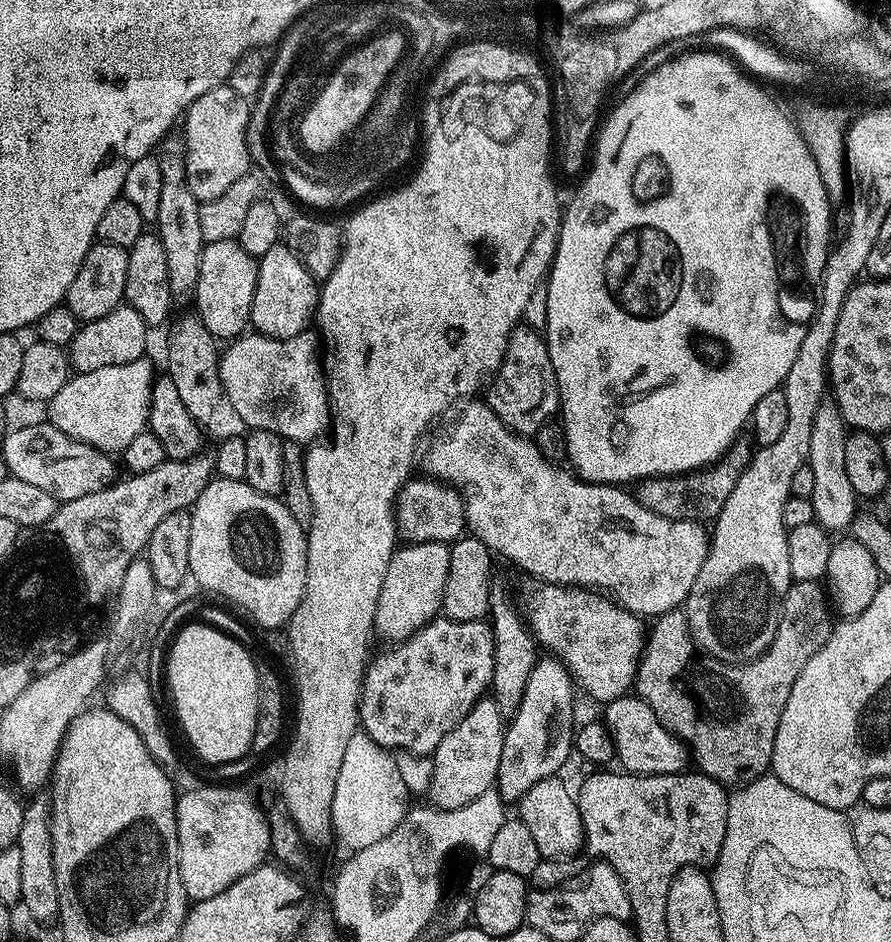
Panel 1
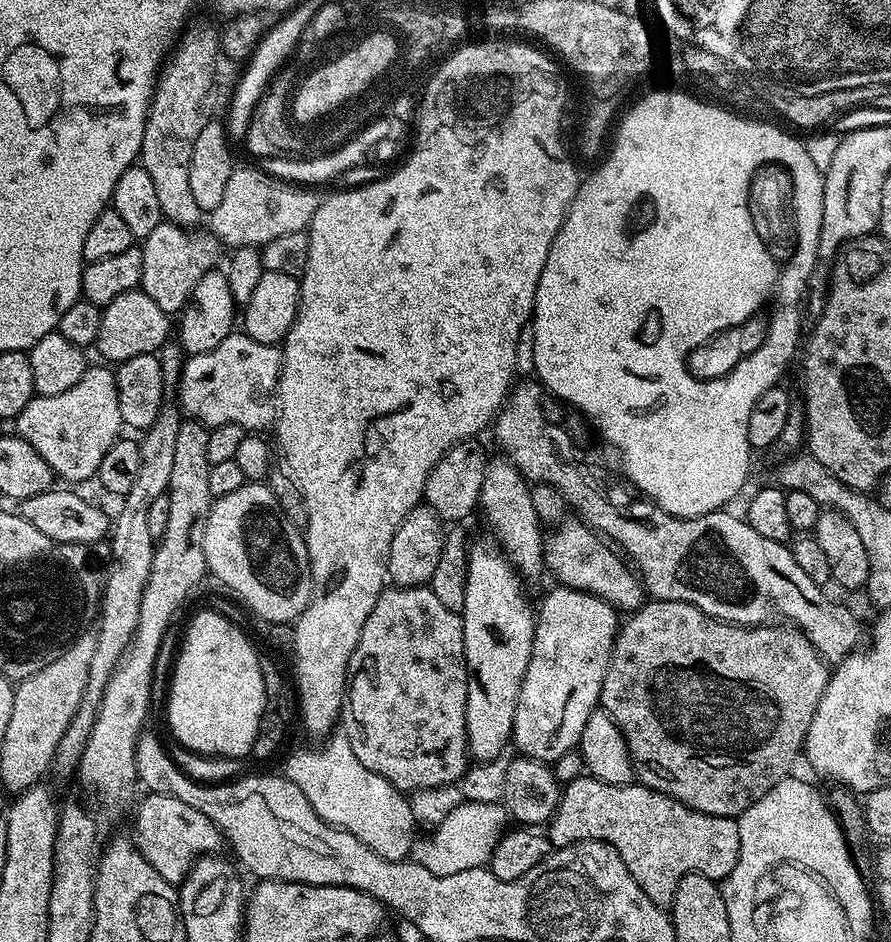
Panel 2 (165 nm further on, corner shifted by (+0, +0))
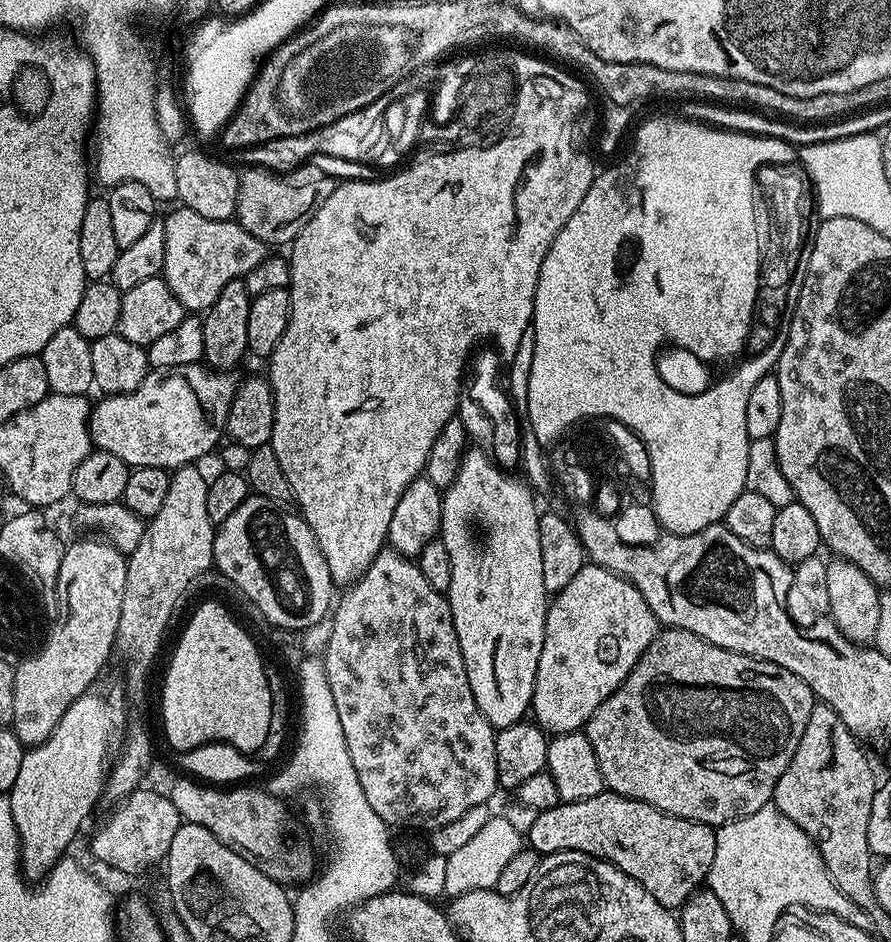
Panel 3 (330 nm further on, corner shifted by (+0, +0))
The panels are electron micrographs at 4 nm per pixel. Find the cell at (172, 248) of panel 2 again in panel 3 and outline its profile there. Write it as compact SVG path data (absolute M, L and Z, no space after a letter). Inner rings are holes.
M176 206L168 217L163 217L162 223L166 230L166 262L162 275L170 290L174 290L174 298L192 314L207 312L218 302L218 294L222 294L226 282L245 277L266 257L264 243L235 219L202 218L194 210Z

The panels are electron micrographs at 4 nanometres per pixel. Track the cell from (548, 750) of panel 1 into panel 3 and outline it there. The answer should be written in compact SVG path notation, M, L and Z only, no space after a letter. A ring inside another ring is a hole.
M591 562L585 563L584 568L578 570L578 574L574 574L574 578L570 578L570 583L561 592L555 593L551 597L548 606L546 630L544 631L544 641L542 642L542 658L538 658L538 674L534 678L534 694L532 695L532 706L530 709L535 723L539 724L545 733L548 734L581 731L594 714L594 710L598 710L598 706L602 706L602 702L606 702L606 698L610 698L610 694L616 692L616 688L628 677L630 670L634 670L638 658L650 646L650 642L656 636L657 631L658 621L656 616L650 610L650 606L646 606L646 598L642 598L642 594L638 594L638 590L632 583L628 580L623 580L621 576L615 576L613 572L606 570L602 566Z

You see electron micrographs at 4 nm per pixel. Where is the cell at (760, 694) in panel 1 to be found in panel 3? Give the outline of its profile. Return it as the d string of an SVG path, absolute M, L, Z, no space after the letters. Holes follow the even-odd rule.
M665 627L657 631L650 646L638 658L634 670L630 670L630 674L618 685L616 692L610 694L610 698L606 698L606 702L602 702L598 710L594 710L582 731L588 735L590 746L594 746L598 770L602 774L607 791L617 792L619 796L629 796L631 800L641 800L658 810L669 812L671 816L693 820L699 824L719 826L734 822L738 818L746 818L773 803L772 795L778 778L782 778L786 766L790 766L794 750L798 750L798 742L802 742L802 734L806 734L806 722L810 722L812 708L817 702L810 686L806 686L806 682L802 682L798 674L790 674L790 670L774 662L714 646L714 642L706 642L706 638L690 634L690 630Z

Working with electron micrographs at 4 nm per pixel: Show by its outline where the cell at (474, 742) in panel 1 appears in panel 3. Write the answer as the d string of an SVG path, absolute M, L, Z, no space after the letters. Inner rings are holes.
M475 446L469 447L462 458L462 466L449 488L443 489L442 522L440 523L439 540L450 553L450 586L446 593L450 614L454 618L454 630L458 634L458 646L462 650L462 662L466 666L466 678L470 678L470 690L474 694L474 702L480 713L499 730L506 726L521 723L529 715L534 694L534 678L538 674L538 658L542 658L542 642L546 630L546 614L550 603L550 593L546 590L546 582L542 582L542 542L538 534L540 515L534 510L534 498L527 483L519 475L505 470L492 459L487 451Z

